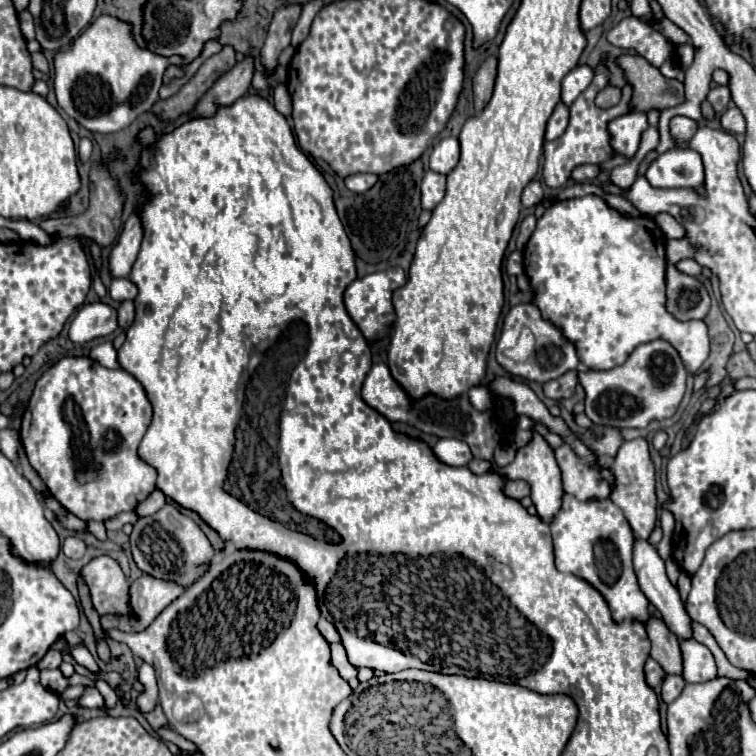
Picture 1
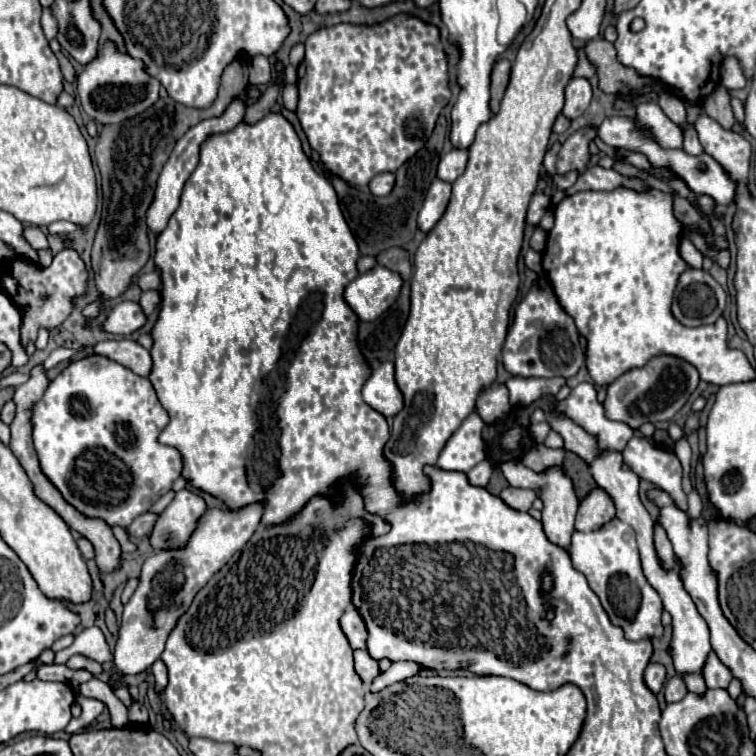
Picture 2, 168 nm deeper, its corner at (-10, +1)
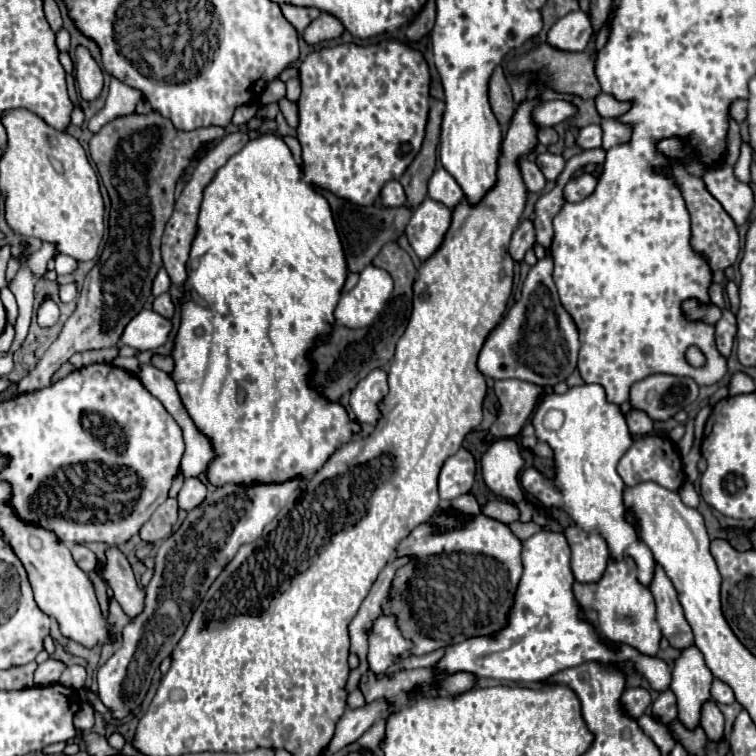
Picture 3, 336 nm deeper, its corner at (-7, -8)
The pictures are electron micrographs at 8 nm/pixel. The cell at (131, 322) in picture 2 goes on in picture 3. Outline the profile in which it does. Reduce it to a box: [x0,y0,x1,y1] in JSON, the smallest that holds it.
[121,310,173,350]

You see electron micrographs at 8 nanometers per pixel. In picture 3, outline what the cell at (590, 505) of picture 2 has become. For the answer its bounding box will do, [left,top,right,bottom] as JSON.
[565,526,609,584]

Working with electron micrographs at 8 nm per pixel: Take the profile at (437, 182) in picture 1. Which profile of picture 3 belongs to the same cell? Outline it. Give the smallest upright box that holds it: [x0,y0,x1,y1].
[405,198,451,262]

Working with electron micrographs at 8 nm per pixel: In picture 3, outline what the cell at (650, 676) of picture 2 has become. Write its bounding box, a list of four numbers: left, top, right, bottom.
[621,688,651,720]

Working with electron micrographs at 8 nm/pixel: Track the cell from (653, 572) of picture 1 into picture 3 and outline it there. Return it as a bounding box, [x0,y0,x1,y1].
[671,646,713,730]

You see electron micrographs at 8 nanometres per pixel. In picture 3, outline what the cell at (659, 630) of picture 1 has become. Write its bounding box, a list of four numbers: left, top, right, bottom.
[701,702,723,742]

